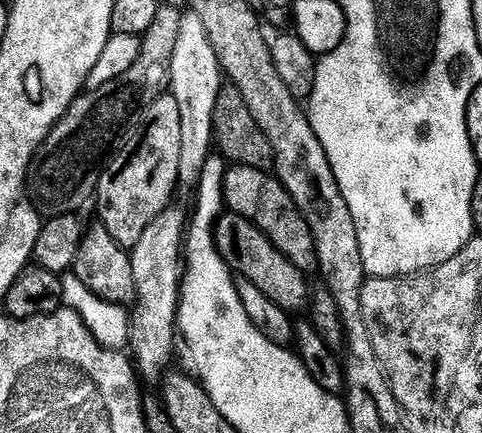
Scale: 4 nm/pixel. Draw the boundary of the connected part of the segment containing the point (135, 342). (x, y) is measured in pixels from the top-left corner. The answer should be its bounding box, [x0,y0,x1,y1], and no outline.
[130,212,185,383]

